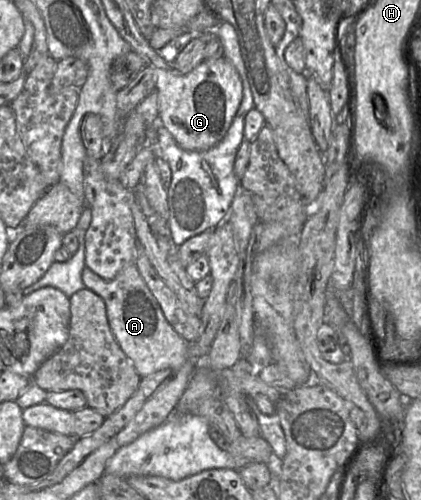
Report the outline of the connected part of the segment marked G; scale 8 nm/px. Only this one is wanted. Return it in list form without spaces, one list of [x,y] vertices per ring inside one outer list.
[[[226,57],[205,59],[187,74],[158,69],[156,79],[160,120],[181,148],[208,150],[226,136],[243,98],[241,78]]]

